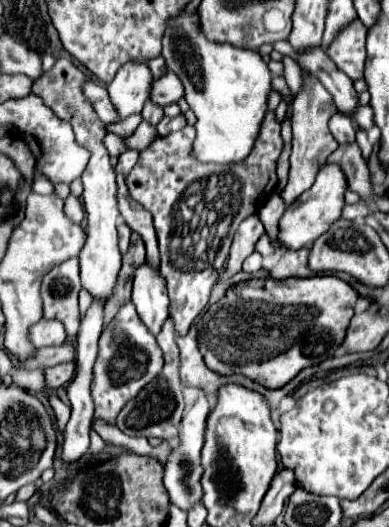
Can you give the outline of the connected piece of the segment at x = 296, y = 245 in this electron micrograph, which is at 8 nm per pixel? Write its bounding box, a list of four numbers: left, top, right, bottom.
[279,164,347,250]

